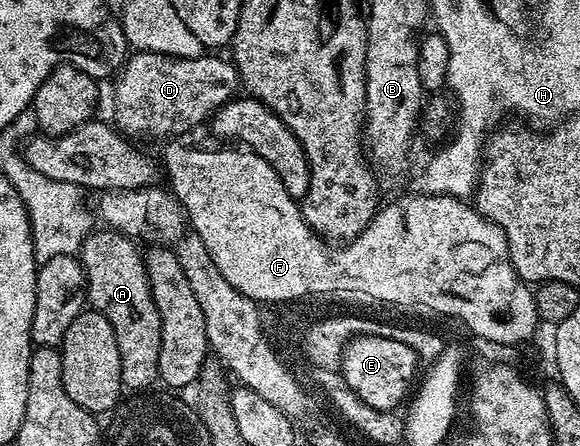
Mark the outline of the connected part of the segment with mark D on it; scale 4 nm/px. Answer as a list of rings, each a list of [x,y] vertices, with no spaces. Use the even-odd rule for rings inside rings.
[[[133,51],[125,59],[123,67],[115,73],[115,80],[116,120],[114,119],[114,124],[121,133],[132,138],[137,138],[136,136],[183,137],[180,136],[183,132],[190,131],[195,124],[202,123],[204,119],[207,121],[216,109],[233,99],[237,95],[240,84],[235,63],[228,58],[223,60],[220,54],[203,54],[196,59],[184,59],[144,51]]]

